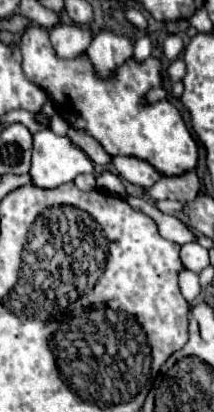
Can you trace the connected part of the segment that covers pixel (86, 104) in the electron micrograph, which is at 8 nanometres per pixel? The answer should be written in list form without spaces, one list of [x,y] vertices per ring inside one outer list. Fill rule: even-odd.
[[[38,25],[24,31],[20,51],[26,77],[50,93],[56,111],[72,127],[88,131],[112,157],[130,155],[144,159],[168,177],[182,175],[184,171],[196,167],[198,147],[186,129],[180,111],[168,99],[162,99],[150,107],[142,105],[144,93],[162,85],[162,67],[158,59],[150,57],[144,63],[128,59],[128,63],[124,63],[114,77],[100,79],[86,55],[72,61],[58,59],[50,45],[48,31]]]

